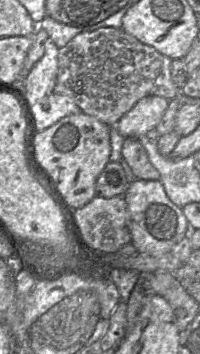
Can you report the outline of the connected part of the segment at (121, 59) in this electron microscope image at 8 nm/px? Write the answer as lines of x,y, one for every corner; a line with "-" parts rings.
121,28
82,32
59,49
55,92
70,97
83,113
116,126
143,97
157,95
167,100
178,97
180,88
171,79
171,62

